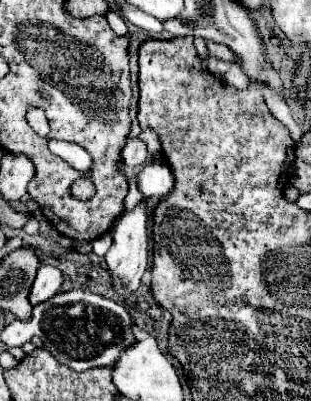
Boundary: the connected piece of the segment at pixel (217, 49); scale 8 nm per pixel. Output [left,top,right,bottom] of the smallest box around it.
[206,40,236,60]

